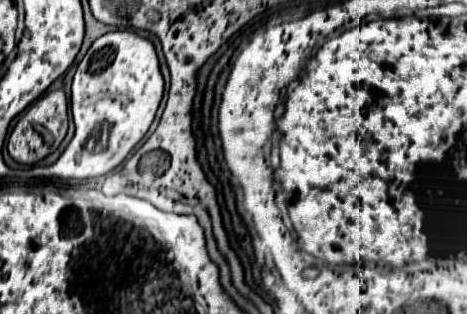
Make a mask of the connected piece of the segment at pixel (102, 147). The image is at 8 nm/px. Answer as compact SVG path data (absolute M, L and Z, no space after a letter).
M115 30L99 36L83 60L77 64L73 84L71 84L71 112L75 124L75 134L65 148L65 152L59 156L57 162L38 170L36 166L36 176L42 178L60 178L69 180L85 180L85 178L95 178L111 172L117 168L125 156L133 150L133 146L145 136L149 130L155 112L159 108L163 96L163 78L159 72L159 62L155 54L155 46L147 40L137 36L135 32L129 30Z

